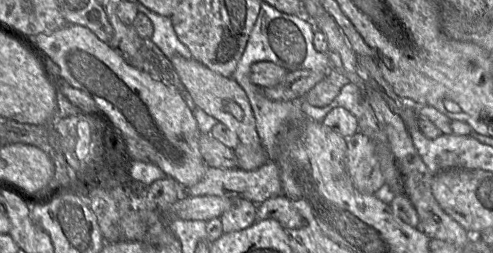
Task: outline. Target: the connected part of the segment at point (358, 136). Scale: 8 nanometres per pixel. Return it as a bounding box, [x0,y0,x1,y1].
[346,131,385,195]

